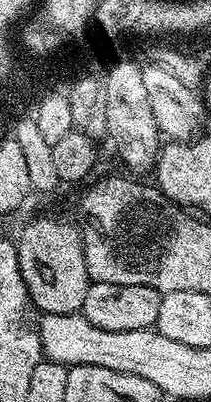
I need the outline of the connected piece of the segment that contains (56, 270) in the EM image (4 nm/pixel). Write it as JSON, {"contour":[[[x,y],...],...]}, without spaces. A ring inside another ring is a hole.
{"contour":[[[35,218],[23,231],[20,232],[19,238],[17,237],[17,245],[19,247],[19,267],[21,268],[21,276],[25,280],[25,286],[27,288],[27,294],[30,303],[39,309],[38,313],[40,315],[45,314],[78,314],[82,311],[83,305],[85,304],[85,292],[89,292],[92,280],[87,271],[87,265],[85,264],[85,256],[83,255],[83,235],[81,233],[80,227],[75,226],[71,222],[66,222],[63,218]]]}

